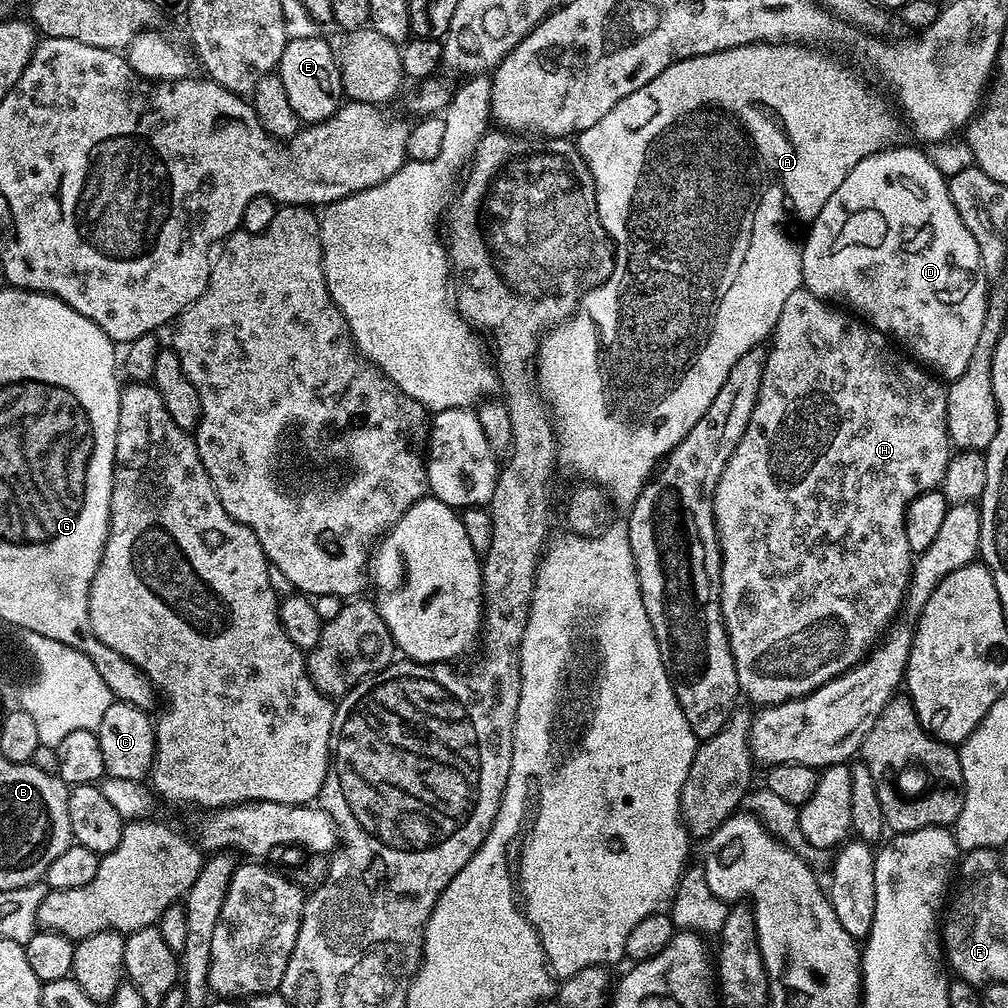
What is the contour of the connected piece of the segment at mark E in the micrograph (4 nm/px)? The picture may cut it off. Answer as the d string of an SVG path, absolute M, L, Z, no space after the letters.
M314 35L305 40L289 40L286 50L282 50L278 69L282 86L286 86L286 98L290 98L290 106L294 106L294 114L308 126L335 116L345 99L337 53L320 39L319 35Z

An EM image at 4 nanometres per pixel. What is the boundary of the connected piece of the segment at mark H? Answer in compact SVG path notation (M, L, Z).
M803 286L794 290L790 298L786 298L786 306L782 306L782 314L778 314L778 322L770 336L768 361L762 370L754 414L750 418L746 434L742 436L742 442L736 447L723 471L714 496L714 518L716 533L720 535L722 562L718 585L720 609L724 614L724 625L728 631L740 691L745 697L749 696L756 706L796 700L799 696L818 690L835 676L849 672L855 664L867 657L877 641L885 635L889 625L895 621L892 619L896 612L898 616L901 611L908 581L914 571L914 554L910 550L910 542L906 542L904 521L908 507L910 502L914 502L914 498L924 492L939 489L950 465L947 405L945 385L935 375L925 371L919 363L909 359L884 333L876 331L859 318L853 318L847 311L819 300Z

